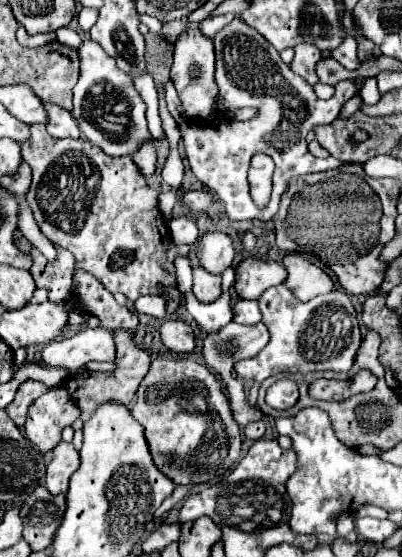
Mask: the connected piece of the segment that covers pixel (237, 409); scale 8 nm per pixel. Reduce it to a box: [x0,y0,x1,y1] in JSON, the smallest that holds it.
[225,377,263,427]

